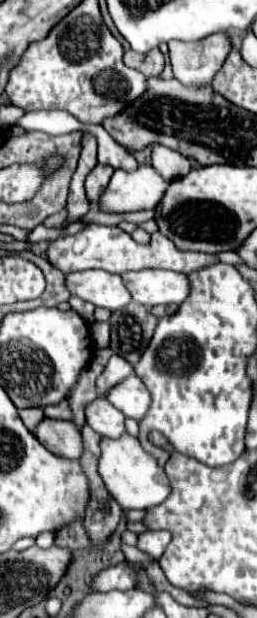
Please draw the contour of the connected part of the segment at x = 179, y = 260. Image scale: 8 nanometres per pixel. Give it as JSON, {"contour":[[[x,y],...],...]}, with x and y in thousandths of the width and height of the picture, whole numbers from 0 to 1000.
{"contour":[[[346,362],[331,372],[315,372],[300,379],[261,379],[261,382],[237,382],[237,385],[191,392],[183,421],[214,434],[230,434],[245,443],[268,443],[292,437],[339,437],[339,434],[393,434],[393,437],[416,437],[440,443],[471,443],[494,437],[549,437],[549,434],[634,434],[634,437],[681,437],[704,443],[735,443],[751,437],[774,437],[805,427],[844,424],[829,411],[696,405],[626,375],[603,375],[588,382],[588,395],[556,398],[556,395],[533,395],[463,366],[401,366],[401,362]]]}

